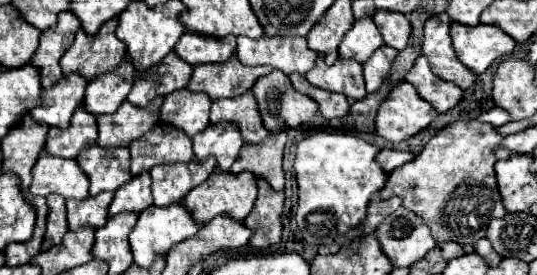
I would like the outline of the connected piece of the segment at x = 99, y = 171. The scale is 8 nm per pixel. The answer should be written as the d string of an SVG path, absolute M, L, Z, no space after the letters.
M93 145L77 159L79 167L89 179L89 195L99 195L103 191L117 191L129 179L129 149L121 147L119 151L103 151Z

